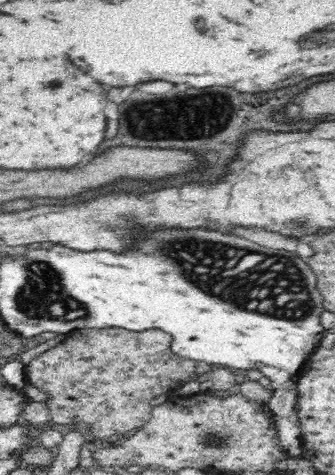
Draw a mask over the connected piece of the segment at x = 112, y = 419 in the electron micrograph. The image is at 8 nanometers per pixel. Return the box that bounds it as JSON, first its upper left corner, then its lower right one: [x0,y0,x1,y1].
[25,329,212,438]

